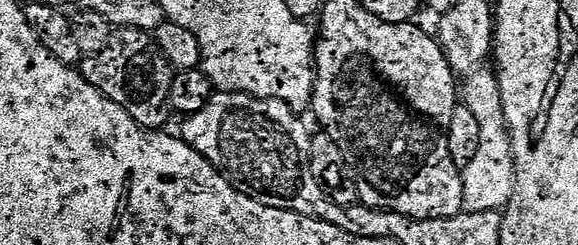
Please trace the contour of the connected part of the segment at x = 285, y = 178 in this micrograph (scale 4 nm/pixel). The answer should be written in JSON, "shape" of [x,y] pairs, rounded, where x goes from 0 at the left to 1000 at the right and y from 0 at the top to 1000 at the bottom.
{"shape":[[[374,371],[355,449],[337,457],[315,494],[313,563],[329,604],[339,604],[417,792],[479,857],[507,857],[514,873],[538,882],[545,869],[552,747],[548,727],[542,727],[538,690],[540,543],[531,539],[529,514],[517,490],[522,486],[514,461],[484,408],[453,408],[420,376]]]}

